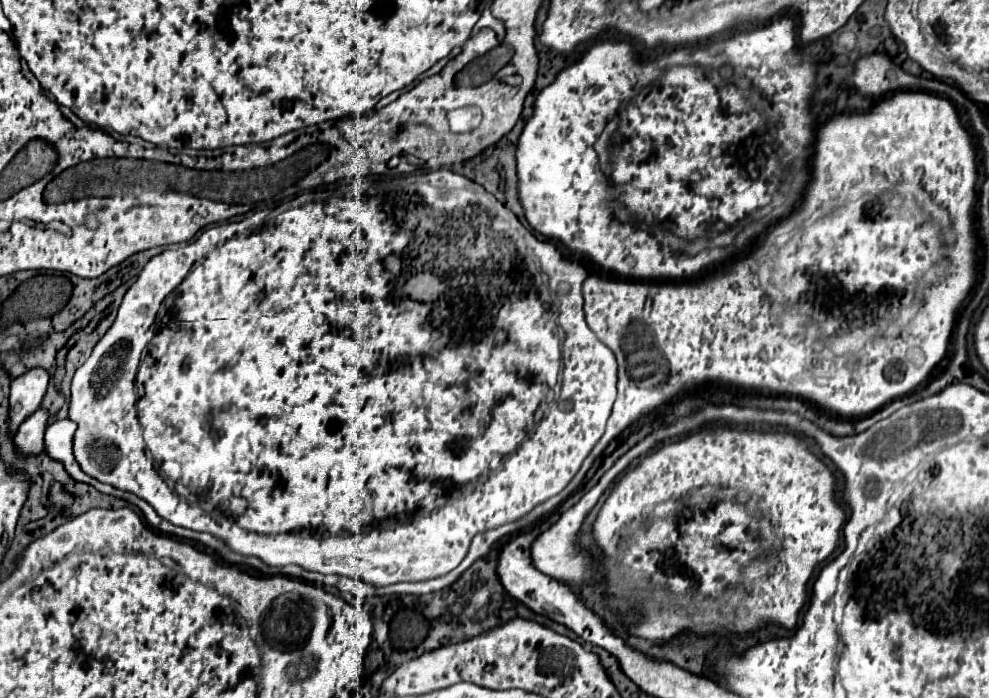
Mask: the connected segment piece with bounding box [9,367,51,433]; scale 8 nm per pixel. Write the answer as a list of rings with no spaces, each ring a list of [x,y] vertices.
[[[33,367],[27,373],[15,377],[11,381],[11,395],[9,395],[9,403],[11,403],[11,433],[17,431],[17,427],[21,425],[21,421],[31,415],[35,409],[39,409],[47,387],[49,387],[49,371],[43,367]]]

